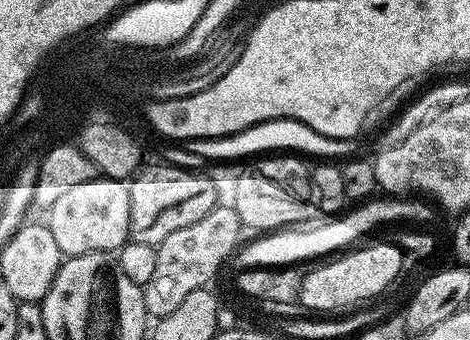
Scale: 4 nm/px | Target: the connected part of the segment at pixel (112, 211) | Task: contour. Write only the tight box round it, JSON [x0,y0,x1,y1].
[46,178,132,257]

